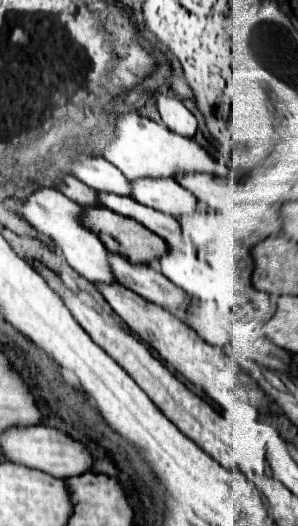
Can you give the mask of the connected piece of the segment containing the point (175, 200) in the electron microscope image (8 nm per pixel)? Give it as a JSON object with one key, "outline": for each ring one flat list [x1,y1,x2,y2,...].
{"outline":[[135,178,129,180,131,198,155,208,163,214,179,216,179,212,197,212,197,202,191,192,179,188,171,178]]}

